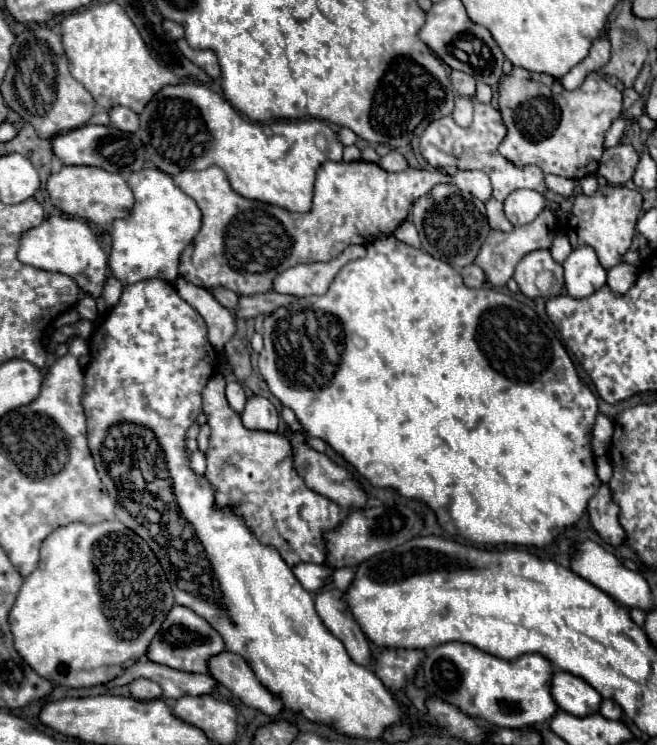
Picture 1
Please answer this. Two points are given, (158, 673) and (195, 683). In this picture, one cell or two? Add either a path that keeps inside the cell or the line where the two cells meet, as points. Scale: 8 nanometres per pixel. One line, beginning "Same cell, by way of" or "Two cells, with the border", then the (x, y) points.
Same cell, by way of (176, 677)

